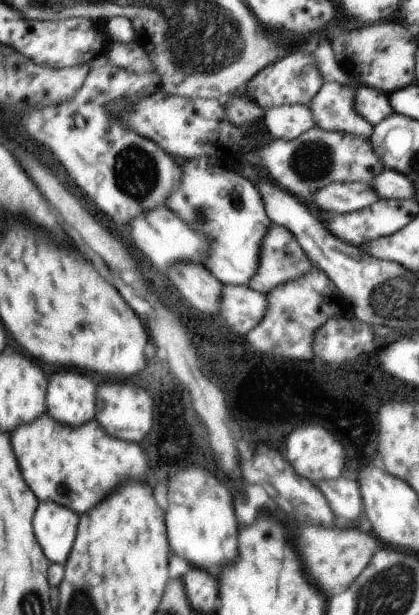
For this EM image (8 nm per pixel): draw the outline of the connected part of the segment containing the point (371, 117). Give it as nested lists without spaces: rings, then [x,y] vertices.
[[[361,85],[357,87],[356,91],[357,97],[354,99],[354,112],[366,119],[367,123],[370,123],[373,127],[393,113],[389,95],[386,93],[379,92],[368,85]]]

